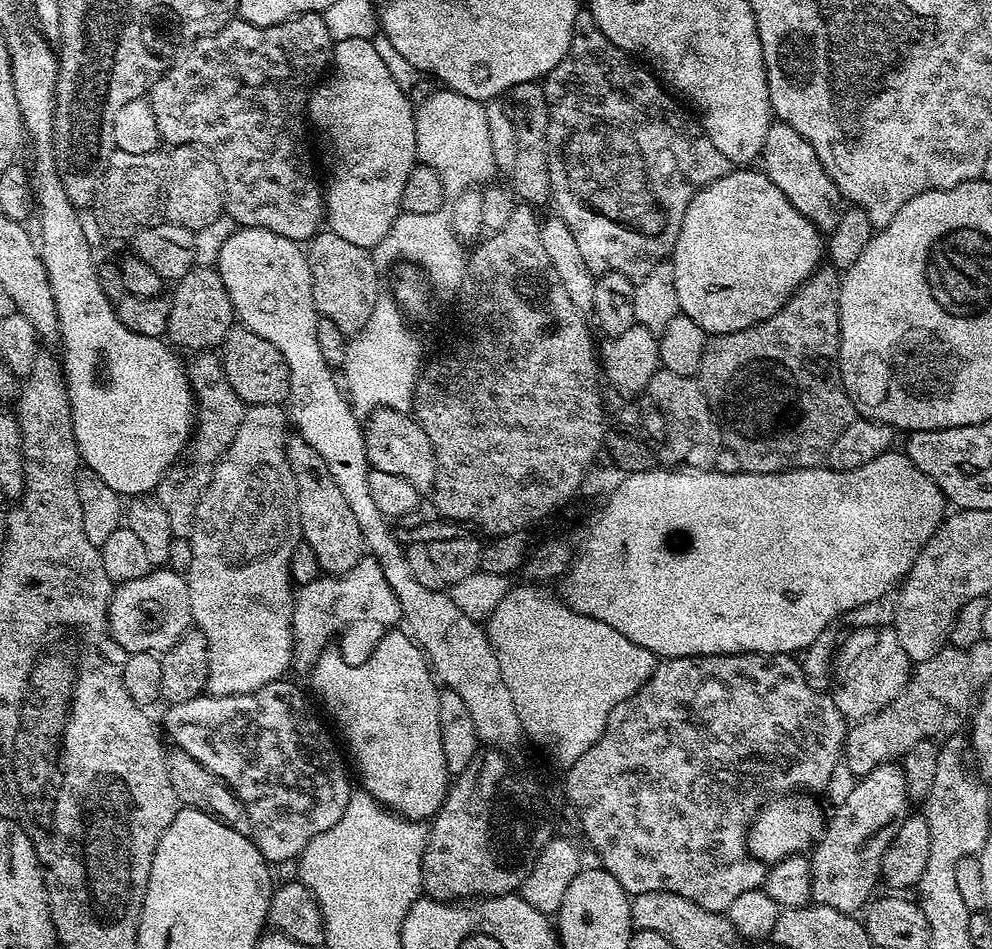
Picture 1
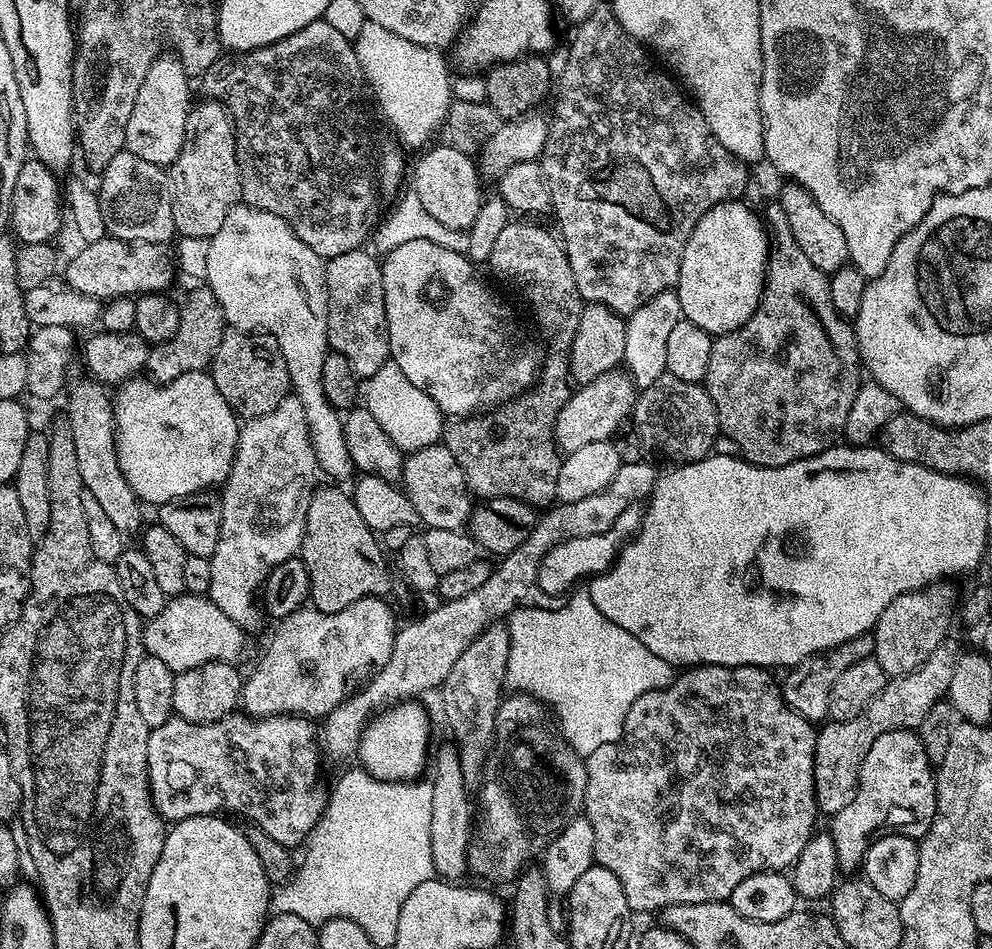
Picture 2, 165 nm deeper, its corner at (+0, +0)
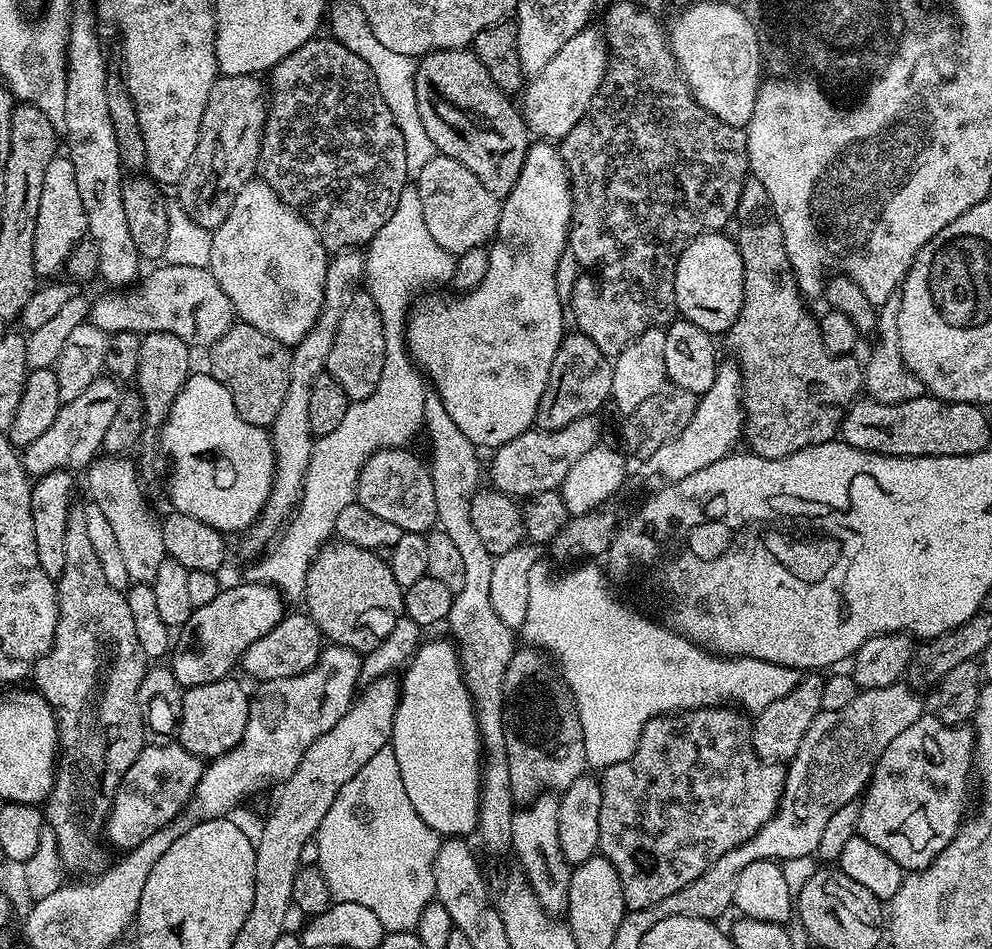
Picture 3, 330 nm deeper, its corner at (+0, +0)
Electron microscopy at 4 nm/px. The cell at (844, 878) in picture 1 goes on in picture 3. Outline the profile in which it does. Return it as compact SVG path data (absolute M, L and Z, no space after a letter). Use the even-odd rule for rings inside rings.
M934 714L922 715L914 726L906 726L906 730L882 750L874 766L872 778L859 801L858 835L866 838L866 842L874 842L878 850L886 850L886 854L902 866L908 866L915 856L916 868L930 866L930 862L950 846L966 819L964 803L968 800L968 779L974 776L975 750L976 737L971 727L947 724Z

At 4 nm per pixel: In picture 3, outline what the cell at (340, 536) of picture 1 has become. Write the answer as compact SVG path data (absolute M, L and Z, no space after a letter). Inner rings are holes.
M333 538L320 547L306 574L302 604L325 641L367 654L404 616L404 589L394 582L387 559L379 551Z

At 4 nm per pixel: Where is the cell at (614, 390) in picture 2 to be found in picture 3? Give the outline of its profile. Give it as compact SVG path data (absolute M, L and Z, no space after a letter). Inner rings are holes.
M595 415L583 416L570 422L570 426L562 426L562 430L529 430L518 434L518 438L491 453L492 465L486 468L487 479L488 476L492 479L491 487L513 498L527 498L535 492L557 491L574 462L601 443L600 424L596 419Z

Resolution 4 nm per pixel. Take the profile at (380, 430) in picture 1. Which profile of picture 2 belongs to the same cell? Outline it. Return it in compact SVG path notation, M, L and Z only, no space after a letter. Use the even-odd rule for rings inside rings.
M444 443L431 444L417 452L407 453L402 469L403 480L402 491L410 498L414 510L418 510L418 518L424 528L461 530L469 523L474 497L468 490L462 468Z

